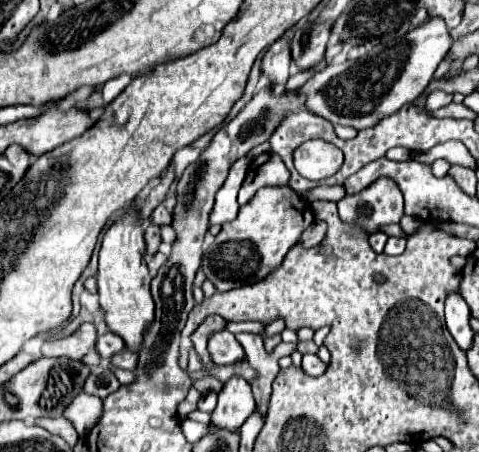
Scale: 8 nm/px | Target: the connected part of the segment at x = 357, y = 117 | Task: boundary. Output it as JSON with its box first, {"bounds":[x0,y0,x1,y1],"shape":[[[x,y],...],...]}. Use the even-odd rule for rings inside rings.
{"bounds":[300,16,452,130],"shape":[[[432,16],[428,20],[424,20],[420,26],[408,30],[406,36],[402,38],[394,38],[388,40],[386,44],[376,44],[368,50],[366,56],[362,56],[360,60],[346,60],[342,64],[328,64],[324,70],[316,72],[302,88],[300,92],[306,92],[306,108],[318,116],[324,116],[326,120],[334,122],[334,124],[342,124],[342,126],[354,126],[356,130],[368,128],[378,124],[384,116],[390,116],[394,112],[398,112],[404,104],[416,100],[428,86],[434,70],[438,68],[438,64],[442,62],[442,58],[446,56],[446,52],[452,46],[452,36],[450,30],[446,26],[446,22],[438,16]]]}

